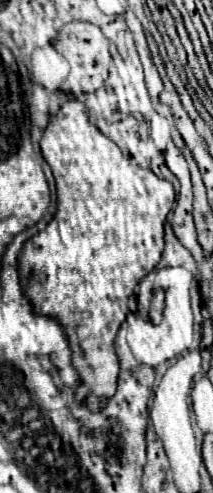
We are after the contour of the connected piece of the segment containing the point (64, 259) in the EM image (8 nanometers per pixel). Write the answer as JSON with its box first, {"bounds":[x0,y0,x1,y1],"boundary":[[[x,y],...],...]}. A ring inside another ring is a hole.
{"bounds":[19,100,175,412],"boundary":[[[67,100],[61,106],[61,110],[55,116],[51,116],[47,128],[43,130],[41,152],[43,152],[43,158],[47,160],[47,164],[51,166],[53,176],[55,176],[57,210],[47,227],[29,239],[29,242],[23,246],[21,256],[19,256],[19,276],[21,276],[21,284],[25,288],[25,294],[29,296],[29,300],[33,300],[33,308],[37,308],[37,312],[41,312],[45,316],[57,316],[57,320],[61,320],[61,324],[65,324],[67,340],[69,340],[69,344],[73,348],[73,366],[77,368],[77,372],[81,376],[81,382],[87,386],[87,406],[89,406],[89,410],[97,412],[115,394],[117,376],[119,376],[119,360],[117,360],[117,354],[115,354],[113,340],[115,340],[115,334],[117,334],[121,322],[125,320],[125,316],[129,312],[129,306],[127,306],[129,296],[135,292],[135,286],[139,284],[139,280],[143,276],[147,276],[157,266],[157,262],[161,258],[161,252],[163,252],[163,224],[165,224],[165,218],[167,218],[167,214],[169,214],[169,210],[171,210],[171,206],[175,202],[175,192],[173,192],[173,186],[167,180],[157,178],[151,170],[139,168],[129,156],[123,156],[119,146],[115,142],[111,142],[107,136],[103,136],[87,120],[87,110],[79,100]]]}

